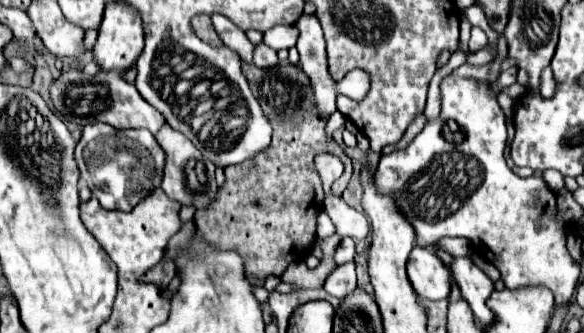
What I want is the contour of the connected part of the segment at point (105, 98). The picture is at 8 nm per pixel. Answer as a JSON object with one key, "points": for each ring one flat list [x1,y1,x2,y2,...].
{"points":[[68,70,60,74,60,78,54,80,52,88,52,102,58,114,68,118,70,122,76,122,80,126,92,124,92,122,104,122,118,130,128,128,148,128,152,134,158,134,158,130,166,124,166,120,154,110,136,90,134,84,128,84,120,76,114,76,114,72,98,72,92,80,86,78,80,70]]}

